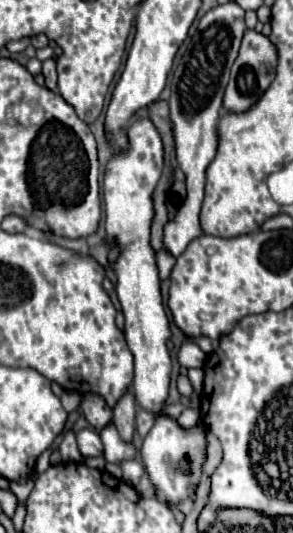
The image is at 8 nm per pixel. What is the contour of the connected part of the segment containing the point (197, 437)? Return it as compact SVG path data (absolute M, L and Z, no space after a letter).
M157 418L155 426L149 430L149 434L143 440L141 458L145 462L151 482L155 486L157 500L169 502L169 504L181 502L181 500L189 498L191 490L199 482L201 460L205 460L205 430L193 428L189 432L185 432L175 420Z

